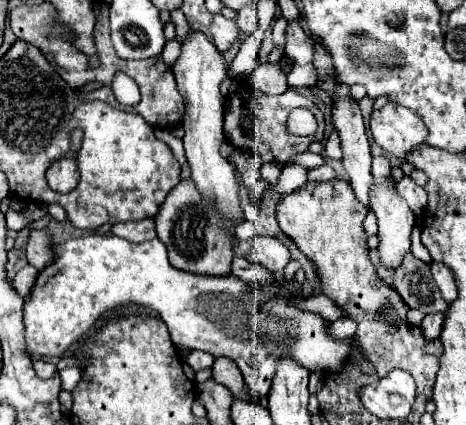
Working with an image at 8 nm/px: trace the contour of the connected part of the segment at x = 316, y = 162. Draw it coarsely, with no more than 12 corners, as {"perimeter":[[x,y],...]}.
{"perimeter":[[294,154],[292,164],[316,168],[324,164],[322,154]]}

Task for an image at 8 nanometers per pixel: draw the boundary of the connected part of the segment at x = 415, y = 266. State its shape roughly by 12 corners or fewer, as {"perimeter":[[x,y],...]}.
{"perimeter":[[408,254],[392,278],[408,308],[446,314],[428,264]]}

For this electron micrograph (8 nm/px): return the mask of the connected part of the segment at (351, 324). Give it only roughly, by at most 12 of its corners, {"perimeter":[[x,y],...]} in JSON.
{"perimeter":[[342,318],[328,326],[328,333],[338,339],[354,335],[357,323]]}

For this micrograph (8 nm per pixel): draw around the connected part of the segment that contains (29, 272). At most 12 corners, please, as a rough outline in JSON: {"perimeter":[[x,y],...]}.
{"perimeter":[[24,266],[12,280],[16,292],[26,296],[38,270]]}

